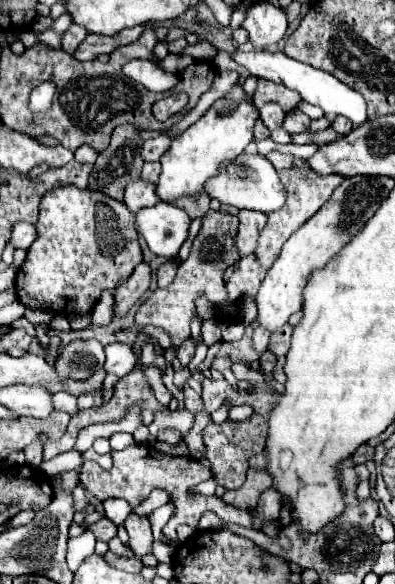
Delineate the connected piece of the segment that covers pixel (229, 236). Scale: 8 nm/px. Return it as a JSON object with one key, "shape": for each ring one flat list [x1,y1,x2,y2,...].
{"shape":[[209,210,203,216,201,230,191,244,189,258,177,268,175,280,167,288,157,288,141,304,141,308,135,314,135,322,139,326,153,324,153,326,165,328,173,338,173,348,177,348,183,340,187,340,191,336,189,324,191,324,191,318,195,314,195,302,193,300,199,294,205,294,211,300,211,304,217,306,227,296,227,288,225,288,225,282,223,282,223,272,225,272,227,266,231,266,239,260,235,244,233,244,235,236,237,236,237,216,231,216,231,214,221,212,221,210,219,212]]}

